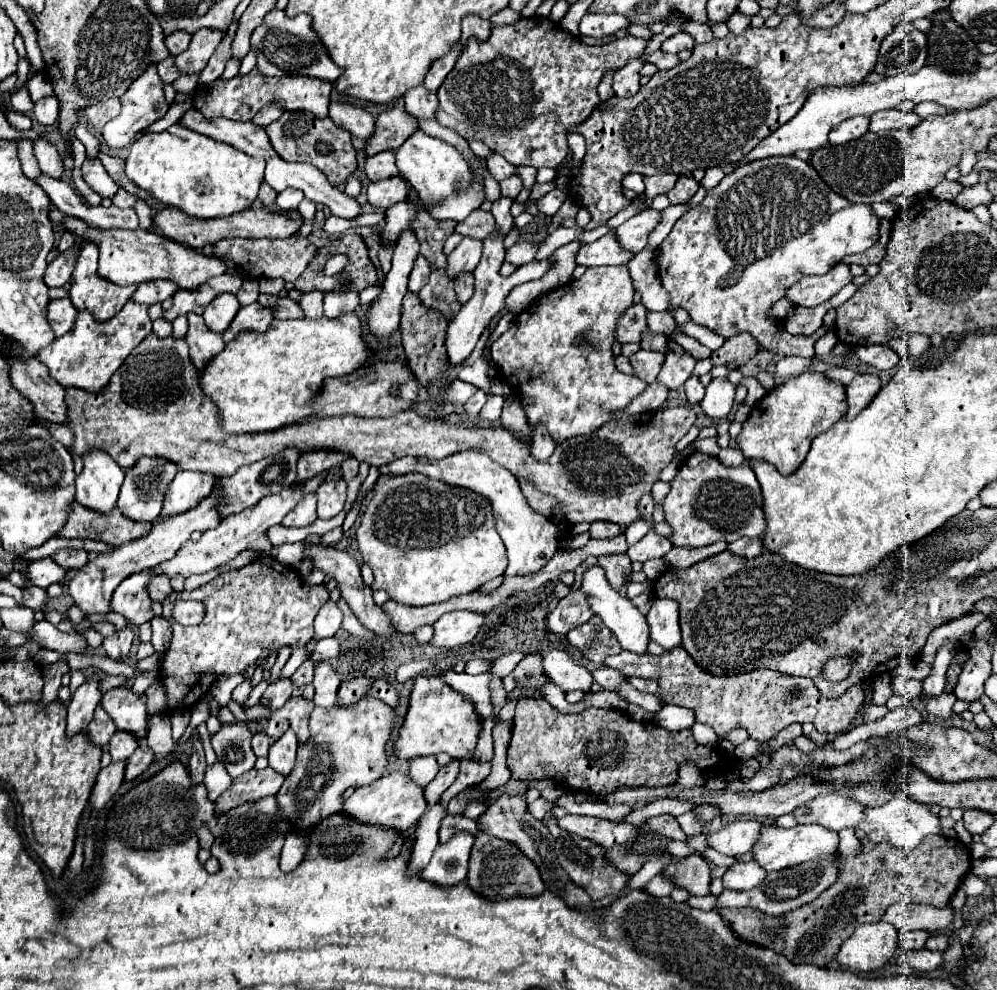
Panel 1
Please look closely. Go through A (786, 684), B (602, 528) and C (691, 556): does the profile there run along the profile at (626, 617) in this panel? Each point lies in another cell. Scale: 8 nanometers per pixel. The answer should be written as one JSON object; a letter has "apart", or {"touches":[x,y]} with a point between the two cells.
{"A":{"touches":[634,652]},"B":"apart","C":"apart"}

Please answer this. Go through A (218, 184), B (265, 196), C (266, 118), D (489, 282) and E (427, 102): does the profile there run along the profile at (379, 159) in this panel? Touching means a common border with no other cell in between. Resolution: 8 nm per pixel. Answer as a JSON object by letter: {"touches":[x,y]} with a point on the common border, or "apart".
{"A":"apart","B":"apart","C":"apart","D":"apart","E":"apart"}

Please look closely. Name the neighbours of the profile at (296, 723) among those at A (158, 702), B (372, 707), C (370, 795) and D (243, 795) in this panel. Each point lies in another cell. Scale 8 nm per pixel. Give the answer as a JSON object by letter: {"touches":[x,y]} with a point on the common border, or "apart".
{"A":"apart","B":{"touches":[308,727]},"C":"apart","D":"apart"}

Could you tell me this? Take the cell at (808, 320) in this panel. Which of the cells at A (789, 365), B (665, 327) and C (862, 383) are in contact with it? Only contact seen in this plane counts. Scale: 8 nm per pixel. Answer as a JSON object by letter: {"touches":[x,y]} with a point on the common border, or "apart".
{"A":"apart","B":"apart","C":"apart"}

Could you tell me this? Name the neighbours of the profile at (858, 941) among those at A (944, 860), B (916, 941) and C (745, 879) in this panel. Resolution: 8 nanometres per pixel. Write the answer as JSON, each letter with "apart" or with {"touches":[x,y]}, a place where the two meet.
{"A":{"touches":[853,933]},"B":{"touches":[897,942]},"C":"apart"}

